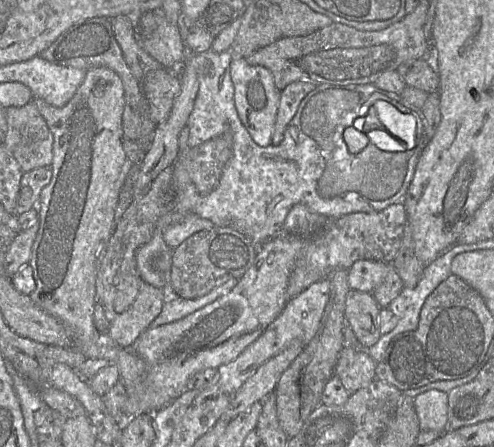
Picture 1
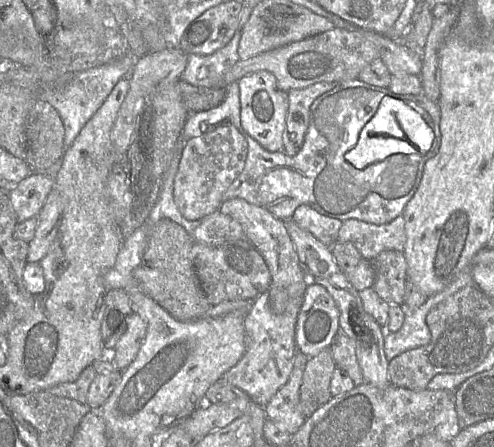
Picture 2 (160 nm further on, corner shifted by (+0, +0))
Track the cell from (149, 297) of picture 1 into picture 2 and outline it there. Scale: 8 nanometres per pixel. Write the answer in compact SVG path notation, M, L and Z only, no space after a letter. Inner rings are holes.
M134 311L128 316L126 324L125 332L110 354L119 371L124 371L136 358L147 333L146 321Z

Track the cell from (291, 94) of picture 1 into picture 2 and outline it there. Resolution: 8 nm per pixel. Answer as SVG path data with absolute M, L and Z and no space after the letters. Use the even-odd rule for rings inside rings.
M319 82L302 89L287 92L288 111L283 152L294 156L300 150L310 121L310 108L321 95L332 90L337 83Z

